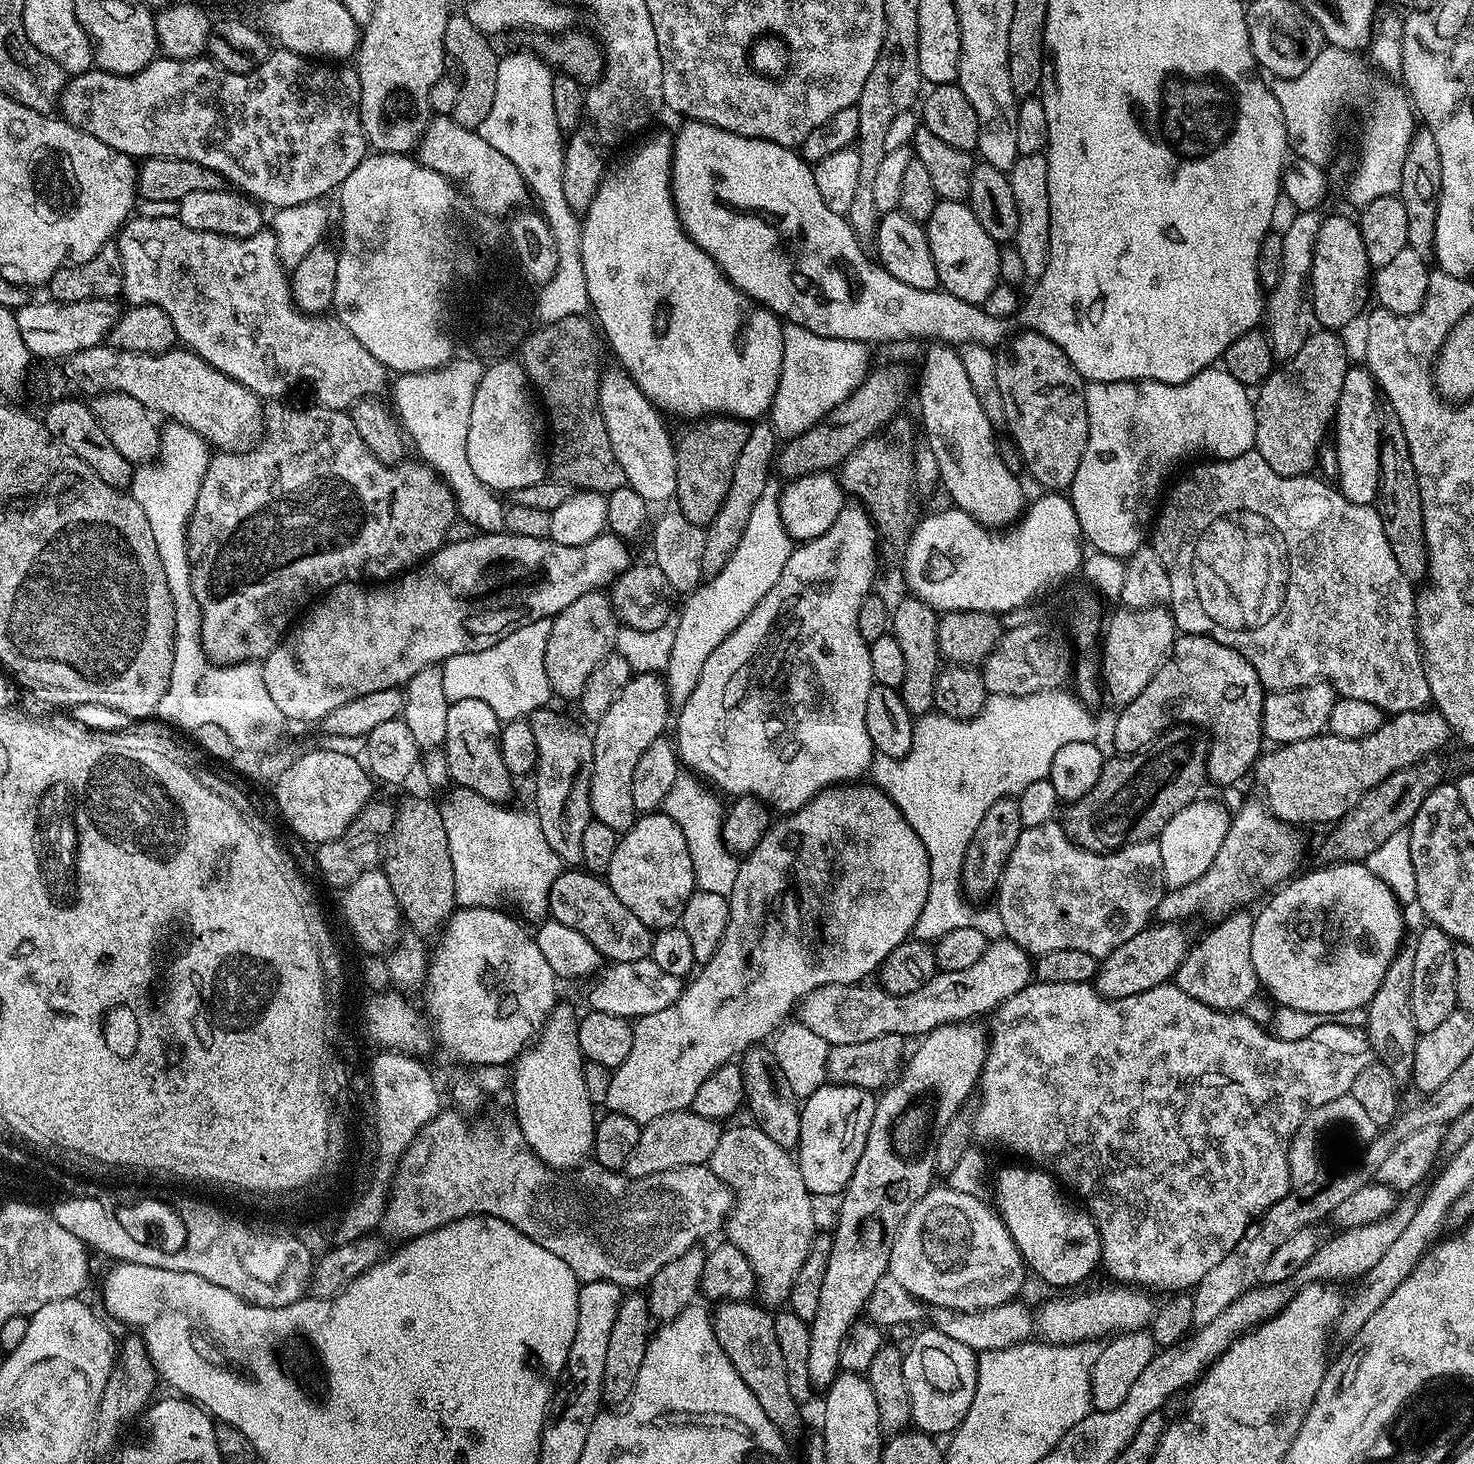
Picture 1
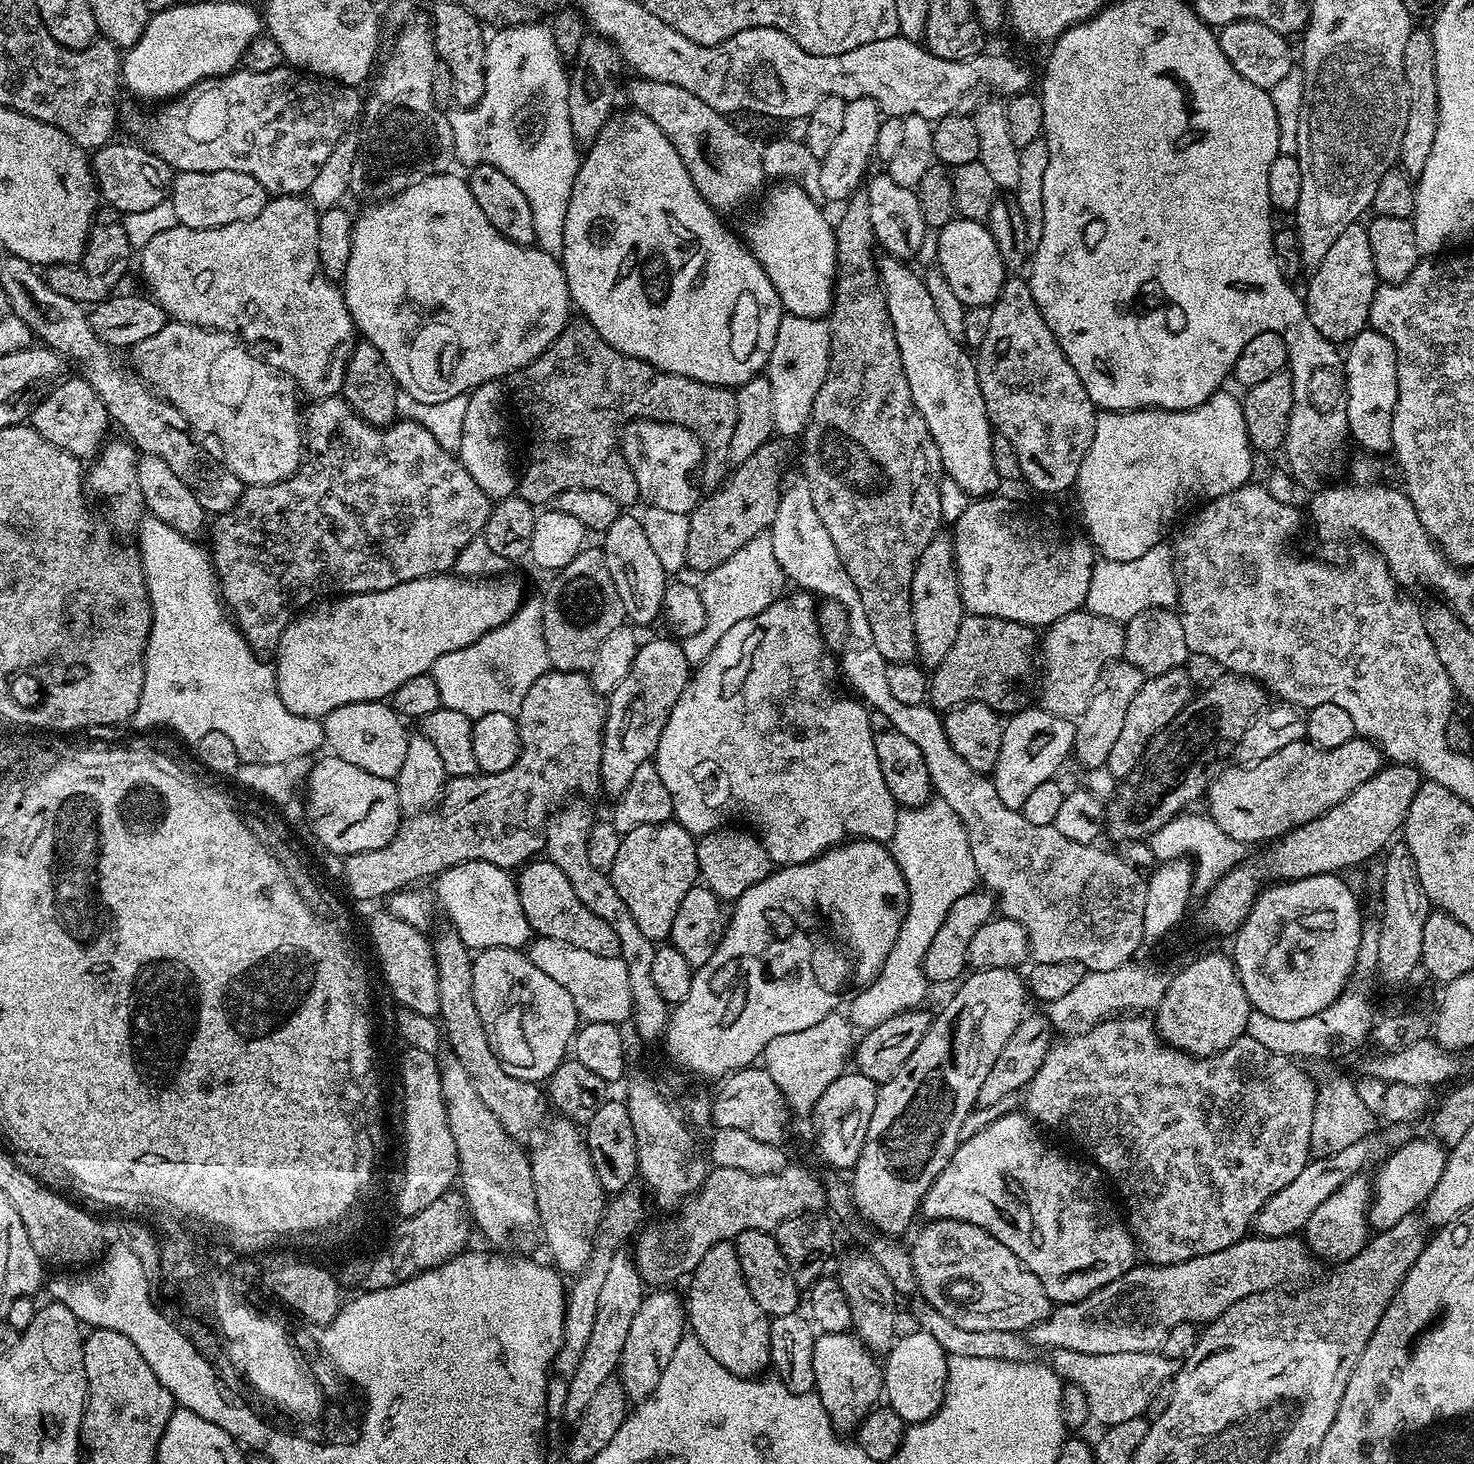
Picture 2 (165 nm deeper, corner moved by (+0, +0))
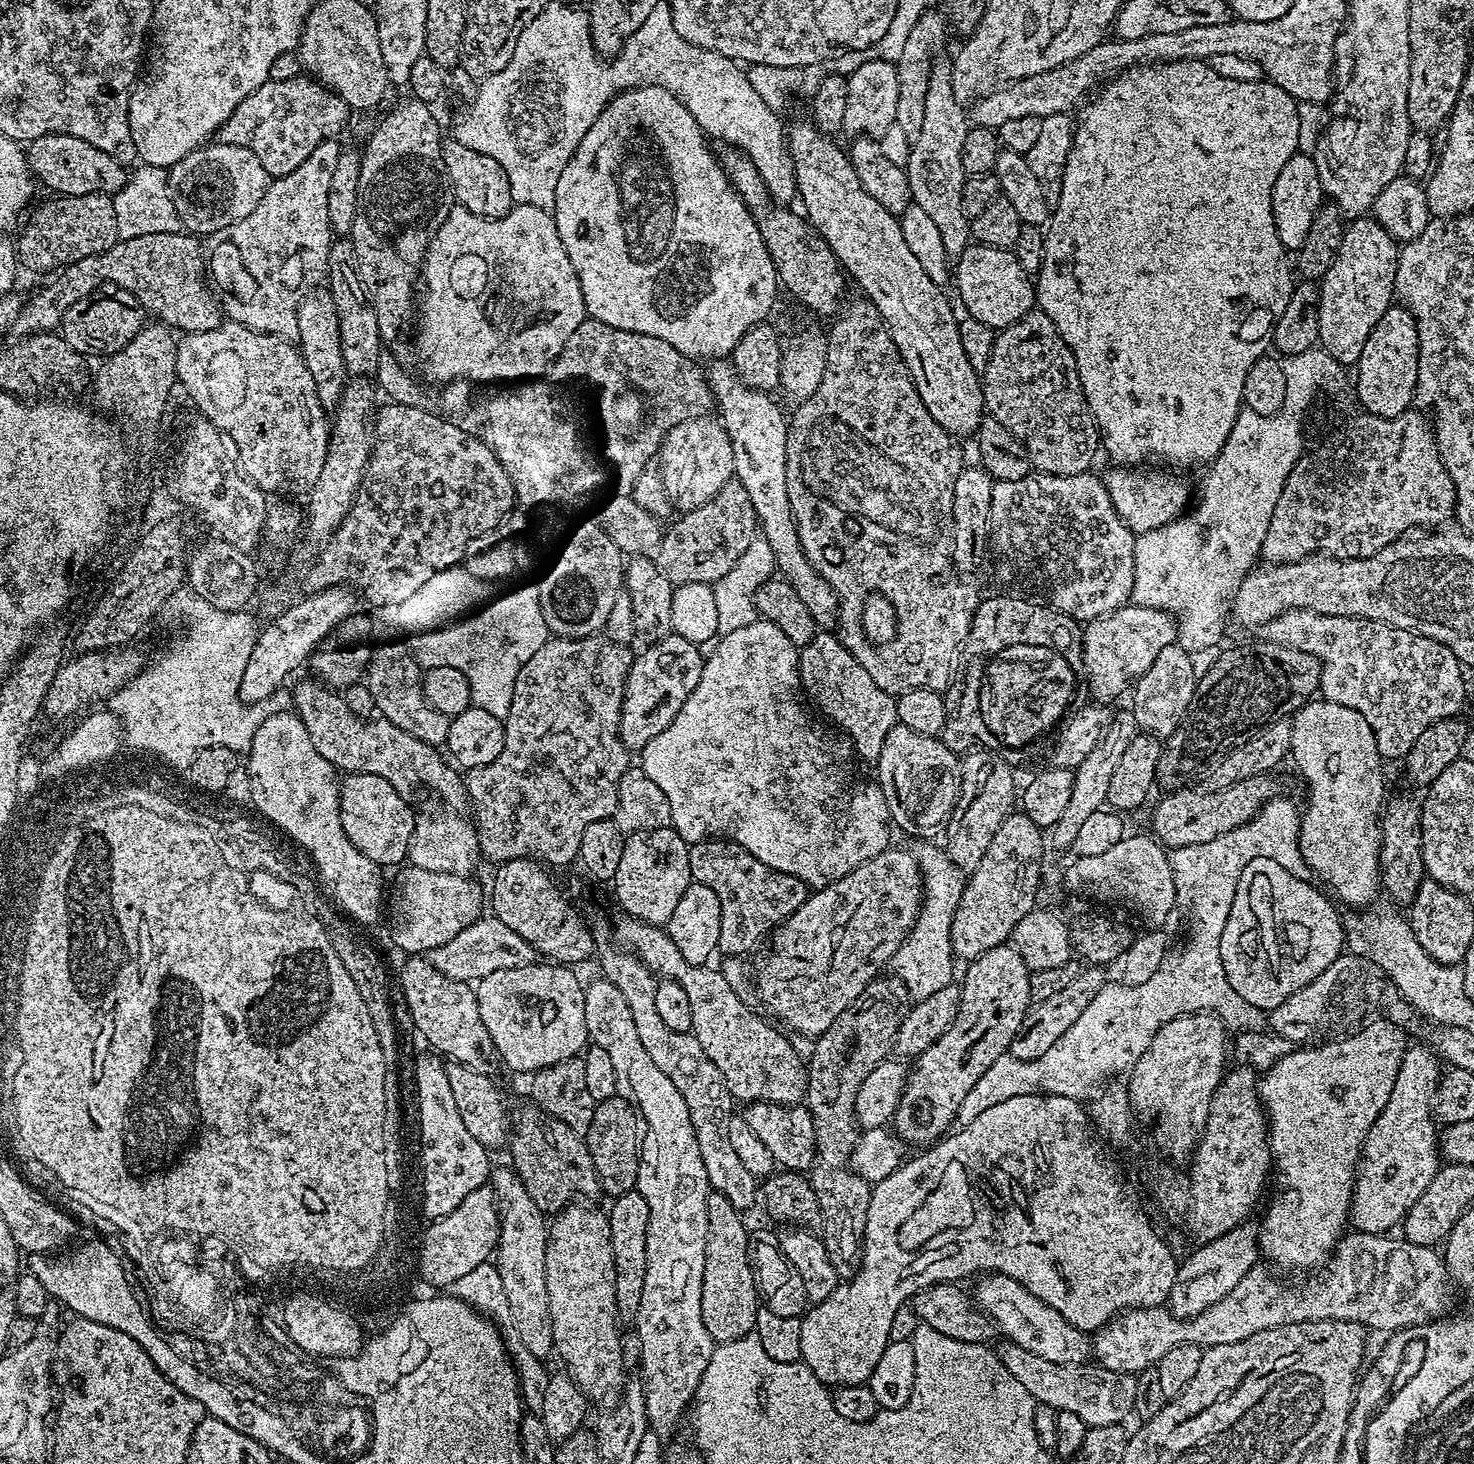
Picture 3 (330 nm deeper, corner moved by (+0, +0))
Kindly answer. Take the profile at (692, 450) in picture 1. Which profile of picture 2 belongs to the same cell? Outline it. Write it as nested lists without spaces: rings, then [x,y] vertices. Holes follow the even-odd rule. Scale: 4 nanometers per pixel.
[[[583,318],[573,319],[562,330],[562,334],[558,334],[558,338],[546,351],[538,358],[534,358],[534,362],[530,362],[524,368],[513,372],[510,377],[510,400],[516,403],[516,412],[520,415],[520,424],[524,427],[524,436],[528,439],[528,445],[524,448],[524,472],[518,476],[518,495],[526,502],[530,502],[533,506],[544,506],[547,502],[555,501],[558,494],[562,494],[562,490],[602,490],[602,494],[610,494],[610,498],[620,500],[620,480],[616,477],[616,460],[618,464],[618,437],[622,432],[622,425],[626,418],[632,418],[637,415],[639,408],[668,408],[667,419],[672,422],[682,422],[684,427],[688,428],[698,438],[698,442],[702,446],[702,454],[704,459],[701,460],[698,469],[698,480],[701,485],[704,484],[708,490],[715,490],[728,479],[730,475],[730,438],[734,438],[734,426],[738,426],[738,406],[736,405],[736,394],[731,388],[723,388],[717,384],[707,384],[706,382],[698,382],[694,378],[686,378],[679,376],[673,372],[662,372],[660,369],[648,364],[645,360],[639,360],[633,356],[622,354],[618,350],[614,350],[614,346],[610,346],[610,342],[606,342],[606,338],[602,338],[602,334],[598,334],[598,330],[594,330],[594,326]]]

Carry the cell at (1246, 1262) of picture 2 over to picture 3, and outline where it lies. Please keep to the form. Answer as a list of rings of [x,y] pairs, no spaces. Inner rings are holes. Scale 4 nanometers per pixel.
[[[1348,1230],[1341,1235],[1326,1267],[1321,1280],[1312,1280],[1304,1289],[1283,1288],[1272,1281],[1272,1276],[1262,1266],[1250,1269],[1238,1282],[1234,1290],[1220,1301],[1202,1310],[1196,1317],[1180,1319],[1172,1315],[1167,1307],[1130,1308],[1116,1315],[1108,1324],[1096,1329],[1091,1337],[1092,1354],[1099,1367],[1111,1372],[1141,1374],[1151,1369],[1170,1350],[1170,1346],[1179,1344],[1199,1344],[1212,1348],[1216,1344],[1242,1342],[1250,1334],[1262,1330],[1277,1328],[1283,1324],[1297,1324],[1307,1320],[1349,1320],[1358,1322],[1365,1330],[1372,1328],[1376,1332],[1391,1334],[1399,1328],[1413,1328],[1415,1324],[1427,1324],[1429,1320],[1439,1320],[1449,1315],[1448,1307],[1452,1304],[1454,1281],[1444,1265],[1444,1257],[1431,1244],[1415,1244],[1403,1238],[1391,1240],[1391,1235],[1378,1232],[1357,1232]]]

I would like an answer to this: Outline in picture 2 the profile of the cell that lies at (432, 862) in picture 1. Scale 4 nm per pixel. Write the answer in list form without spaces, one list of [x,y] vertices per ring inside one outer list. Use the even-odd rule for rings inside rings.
[[[445,930],[440,937],[432,940],[432,953],[438,972],[438,1020],[447,1047],[452,1047],[449,1048],[451,1055],[462,1062],[466,1074],[470,1074],[474,1090],[478,1090],[478,1098],[482,1098],[490,1114],[502,1122],[506,1134],[521,1138],[535,1133],[545,1123],[549,1115],[547,1112],[550,1112],[545,1089],[539,1083],[506,1074],[503,1062],[496,1057],[496,1050],[488,1041],[486,1026],[482,1026],[482,1018],[478,1015],[478,1006],[474,1006],[473,953],[462,942],[460,935],[451,930]]]

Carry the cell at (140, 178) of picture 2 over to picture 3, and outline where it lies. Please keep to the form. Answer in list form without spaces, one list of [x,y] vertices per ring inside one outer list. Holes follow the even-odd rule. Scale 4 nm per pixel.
[[[46,134],[31,141],[26,148],[26,157],[29,172],[39,183],[41,180],[52,194],[61,196],[81,196],[99,192],[115,194],[122,190],[126,181],[125,169],[114,156],[70,134]]]

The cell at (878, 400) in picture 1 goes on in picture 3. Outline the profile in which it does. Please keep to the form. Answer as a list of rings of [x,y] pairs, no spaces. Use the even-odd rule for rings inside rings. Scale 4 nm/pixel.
[[[735,478],[728,480],[710,502],[702,502],[702,506],[677,515],[675,520],[676,524],[667,525],[654,553],[656,565],[674,586],[690,582],[715,584],[738,562],[742,550],[746,550],[758,530],[756,511],[748,492]]]

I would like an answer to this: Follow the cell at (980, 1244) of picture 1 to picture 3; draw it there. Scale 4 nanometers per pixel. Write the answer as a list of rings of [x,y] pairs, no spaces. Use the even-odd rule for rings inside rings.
[[[984,1274],[976,1282],[975,1305],[995,1323],[1001,1333],[1004,1331],[1008,1335],[1005,1337],[1011,1343],[1022,1346],[1022,1350],[1030,1350],[1030,1354],[1038,1354],[1038,1358],[1046,1358],[1046,1362],[1054,1362],[1058,1366],[1085,1365],[1093,1359],[1091,1339],[1070,1326],[1056,1310],[1046,1306],[1046,1302],[1034,1298],[1034,1294],[1030,1294],[1030,1290],[1026,1290],[1026,1286],[1022,1286],[1014,1278]]]

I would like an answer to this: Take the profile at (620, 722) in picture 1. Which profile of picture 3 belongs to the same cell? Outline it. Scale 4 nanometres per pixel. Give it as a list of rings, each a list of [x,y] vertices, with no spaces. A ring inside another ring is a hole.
[[[675,634],[647,645],[643,651],[630,666],[620,711],[620,738],[629,750],[644,749],[650,738],[658,738],[658,734],[662,734],[662,730],[666,730],[670,722],[678,718],[686,698],[690,698],[698,686],[706,659],[705,653],[697,645]]]

